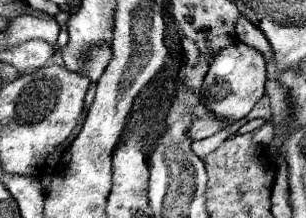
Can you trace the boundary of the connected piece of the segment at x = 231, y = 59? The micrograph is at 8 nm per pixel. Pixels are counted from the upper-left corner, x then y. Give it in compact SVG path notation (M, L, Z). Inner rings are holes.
M235 42L227 48L223 48L211 62L205 86L201 90L203 104L217 114L217 118L229 118L229 122L237 122L245 118L253 106L263 98L265 94L265 58L259 50L245 46L243 42Z

